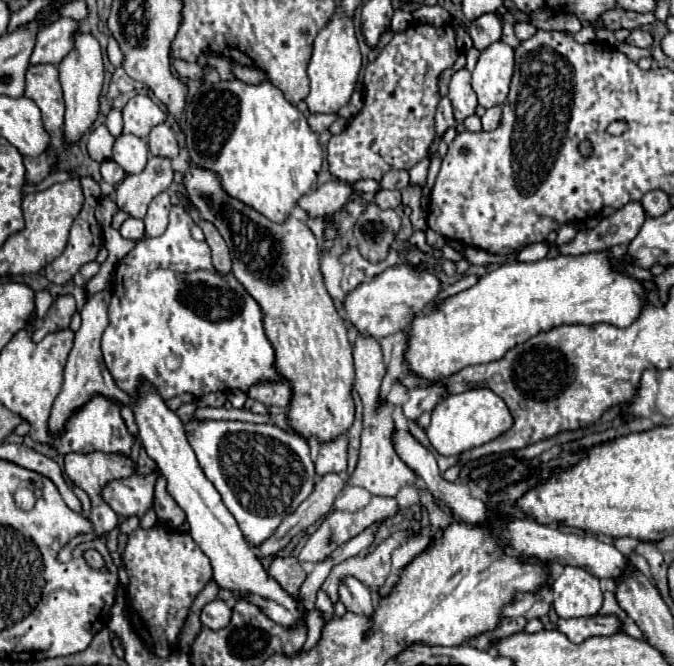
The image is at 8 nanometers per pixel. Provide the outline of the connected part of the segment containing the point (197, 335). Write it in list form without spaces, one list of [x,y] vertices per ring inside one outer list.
[[[173,206],[167,230],[159,238],[141,240],[115,268],[109,326],[101,340],[101,352],[117,386],[127,394],[135,394],[139,378],[155,384],[163,400],[183,392],[191,392],[195,398],[225,388],[247,392],[253,382],[281,380],[273,366],[273,346],[265,338],[261,308],[233,274],[219,274],[213,268],[207,242],[197,242],[191,236],[191,226],[187,210]]]

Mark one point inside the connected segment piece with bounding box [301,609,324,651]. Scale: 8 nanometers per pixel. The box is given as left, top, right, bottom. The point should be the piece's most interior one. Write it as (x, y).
(314, 620)

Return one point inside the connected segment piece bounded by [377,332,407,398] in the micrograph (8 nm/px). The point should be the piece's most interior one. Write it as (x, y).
(393, 346)

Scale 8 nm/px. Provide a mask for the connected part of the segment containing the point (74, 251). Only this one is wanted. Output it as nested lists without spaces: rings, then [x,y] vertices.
[[[81,176],[81,186],[83,186],[83,194],[85,194],[85,206],[83,206],[81,214],[75,218],[75,222],[73,222],[73,226],[71,226],[71,234],[69,234],[67,248],[63,250],[63,254],[61,254],[59,258],[55,258],[51,264],[45,266],[47,280],[53,282],[53,284],[65,284],[65,282],[69,282],[69,280],[75,276],[75,272],[77,272],[83,264],[95,260],[95,256],[97,256],[97,252],[99,252],[99,248],[101,248],[101,242],[103,242],[101,226],[99,226],[99,222],[95,220],[95,206],[97,206],[97,200],[99,200],[99,196],[101,196],[99,184],[97,184],[93,178],[89,178],[89,176]]]

